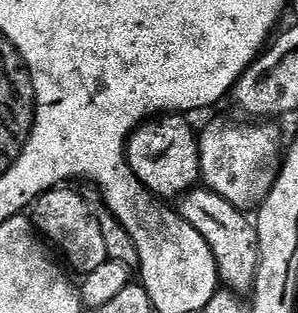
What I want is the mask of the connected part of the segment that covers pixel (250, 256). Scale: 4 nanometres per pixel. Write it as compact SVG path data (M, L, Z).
M195 187L189 193L183 193L176 209L185 221L192 223L192 227L196 227L196 231L200 232L209 244L213 257L217 261L219 280L229 290L239 295L251 292L259 264L257 226L251 220L249 222L241 210L205 187Z

